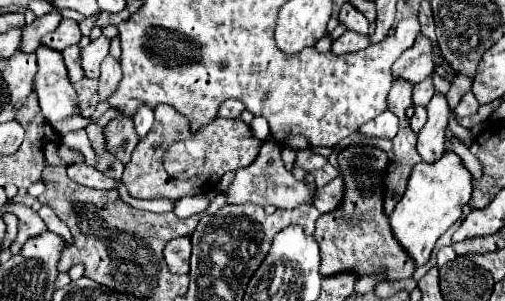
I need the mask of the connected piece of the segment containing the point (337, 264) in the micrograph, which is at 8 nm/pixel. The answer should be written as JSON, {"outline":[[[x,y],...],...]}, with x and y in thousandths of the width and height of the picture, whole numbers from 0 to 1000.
{"outline":[[[737,478],[693,485],[669,505],[669,558],[681,591],[681,658],[665,698],[638,711],[626,731],[622,764],[622,791],[634,817],[638,917],[701,897],[713,917],[764,904],[768,930],[800,930],[820,910],[824,870],[800,837],[800,824],[792,824],[792,811],[784,811],[776,751],[760,711],[760,558],[768,558],[768,545],[768,512]]]}

